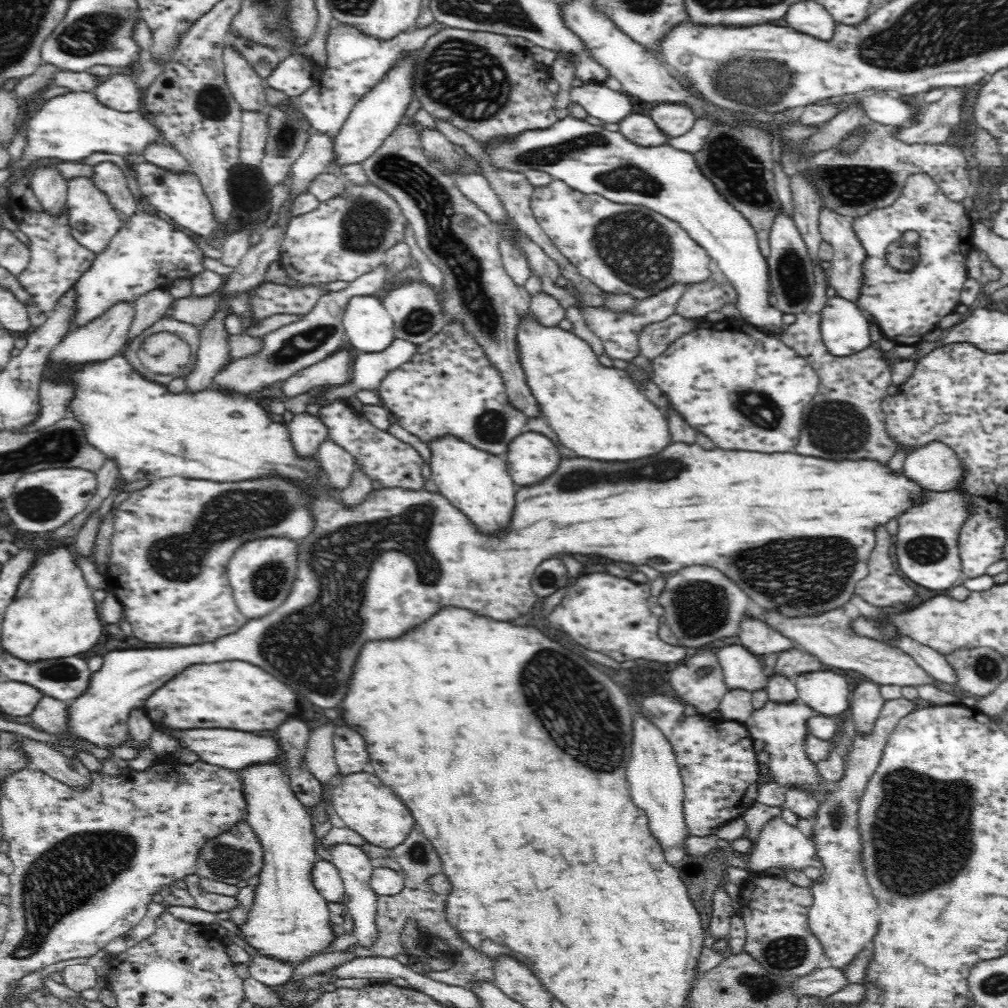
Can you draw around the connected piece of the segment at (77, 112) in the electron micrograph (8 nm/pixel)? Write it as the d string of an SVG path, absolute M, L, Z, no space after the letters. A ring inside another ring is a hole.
M58 91L54 92L52 97L48 99L43 105L38 106L32 113L27 127L27 145L24 154L19 162L17 162L11 169L24 170L29 168L34 160L57 159L66 162L82 162L84 158L88 158L94 152L111 152L112 154L119 154L122 157L128 155L143 156L144 151L154 143L158 145L166 145L172 147L173 144L163 136L161 130L153 123L147 113L142 113L140 110L134 112L123 113L107 106L104 106L96 97L94 93L74 92L74 91Z

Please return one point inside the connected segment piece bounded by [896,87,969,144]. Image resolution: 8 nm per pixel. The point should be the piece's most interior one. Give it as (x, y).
(934, 127)

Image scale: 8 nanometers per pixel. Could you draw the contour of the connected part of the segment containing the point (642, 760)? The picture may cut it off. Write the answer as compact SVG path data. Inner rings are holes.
M642 714L634 718L632 760L627 763L628 783L633 803L647 814L652 836L664 849L677 849L688 856L686 839L690 836L683 815L684 781L677 766L677 758L664 734L650 724Z

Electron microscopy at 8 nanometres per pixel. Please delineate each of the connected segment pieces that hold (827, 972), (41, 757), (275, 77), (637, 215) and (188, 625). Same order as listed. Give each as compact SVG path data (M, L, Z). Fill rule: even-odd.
M839 968L816 969L806 976L798 977L789 983L794 995L799 998L812 996L820 1000L837 994L848 984L846 975Z
M28 737L22 740L22 750L24 753L28 753L31 767L71 786L71 788L89 788L89 784L92 782L90 770L78 757L68 758L48 744L31 740Z
M287 56L282 57L277 67L269 74L265 85L297 98L308 89L318 86L314 79L308 60L303 56Z
M552 179L550 184L535 187L531 198L533 216L540 223L542 231L547 234L561 254L585 276L589 282L600 287L604 293L631 295L636 299L648 299L672 284L696 284L708 279L711 267L708 252L696 246L696 241L688 240L676 224L664 220L664 216L648 216L648 208L636 208L634 204L618 204L611 199L604 200L596 194L584 194L573 190L564 181Z
M160 477L141 490L130 493L126 500L118 504L118 510L113 515L114 536L109 546L112 550L110 564L114 568L108 568L108 586L124 604L134 636L142 642L188 646L212 642L220 636L240 630L244 616L240 616L224 576L232 552L240 548L240 540L252 540L252 536L292 536L292 540L296 540L308 536L314 528L314 518L308 505L310 498L296 483L290 483L282 477L264 477L246 482L222 482L226 486L218 484L220 482L208 479Z

